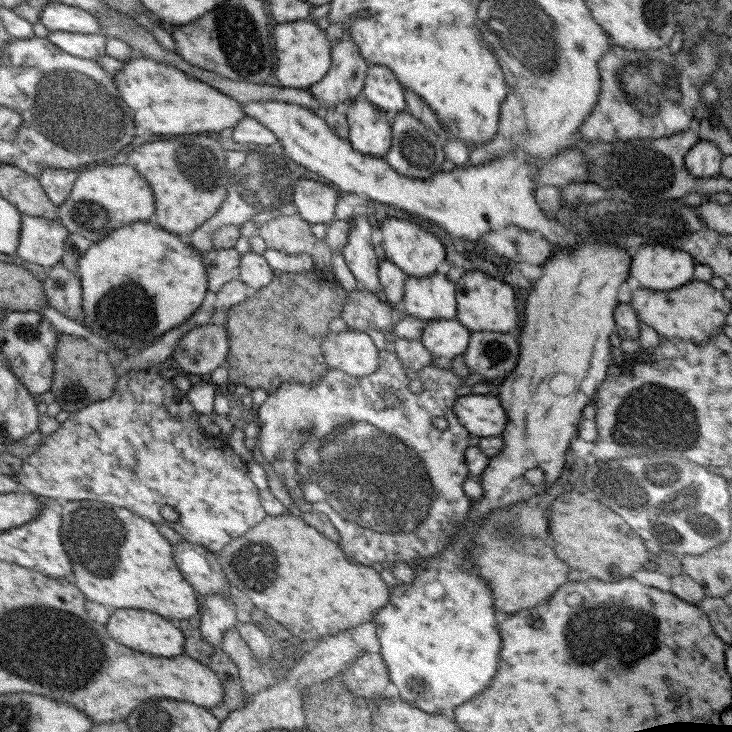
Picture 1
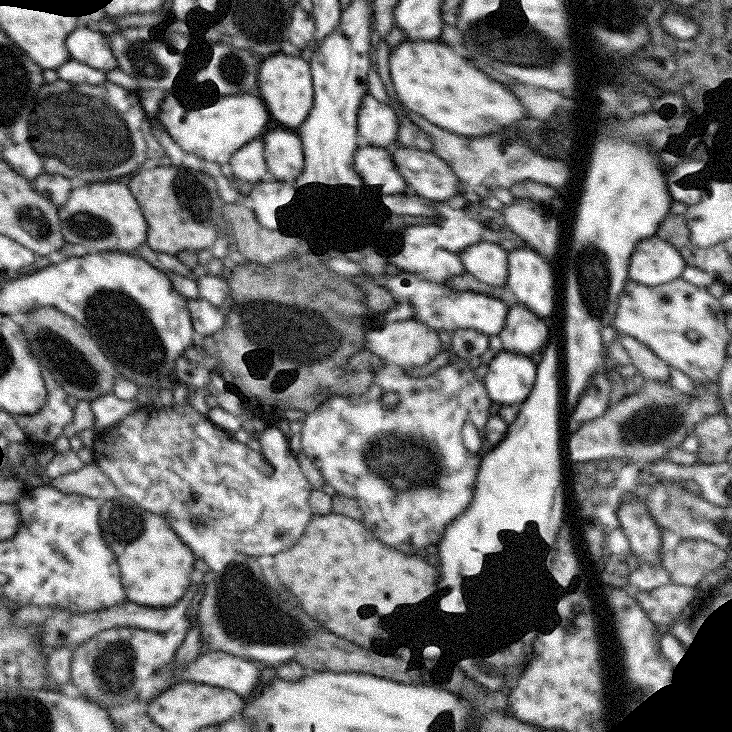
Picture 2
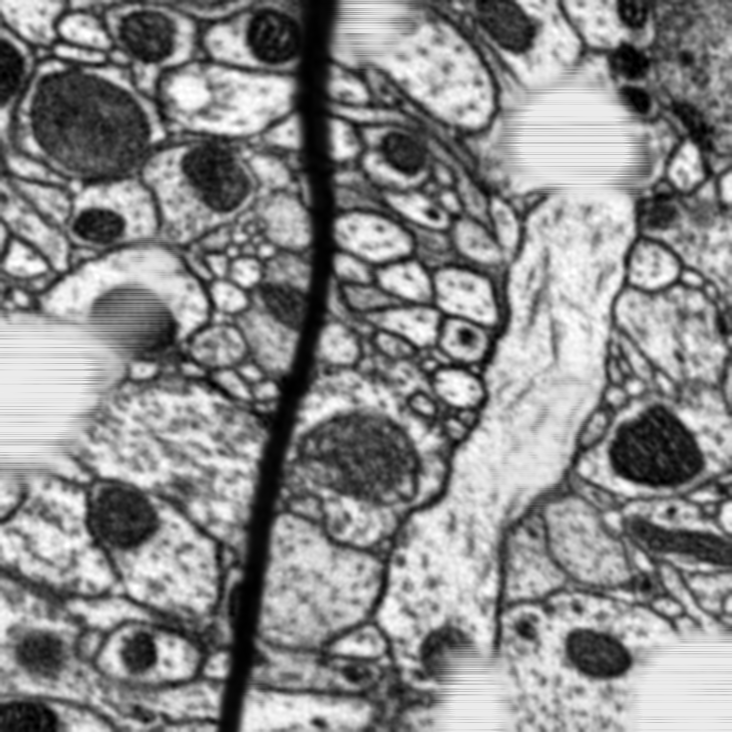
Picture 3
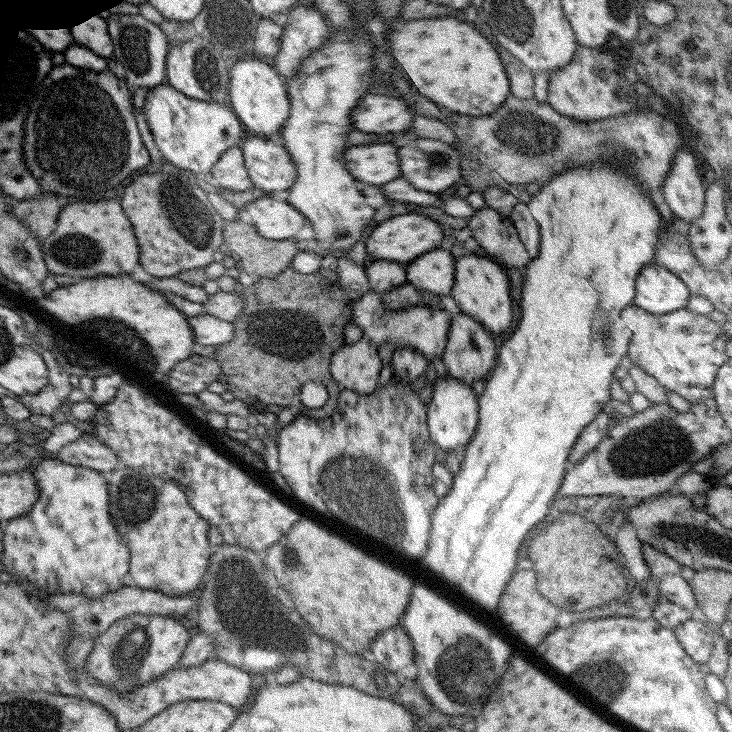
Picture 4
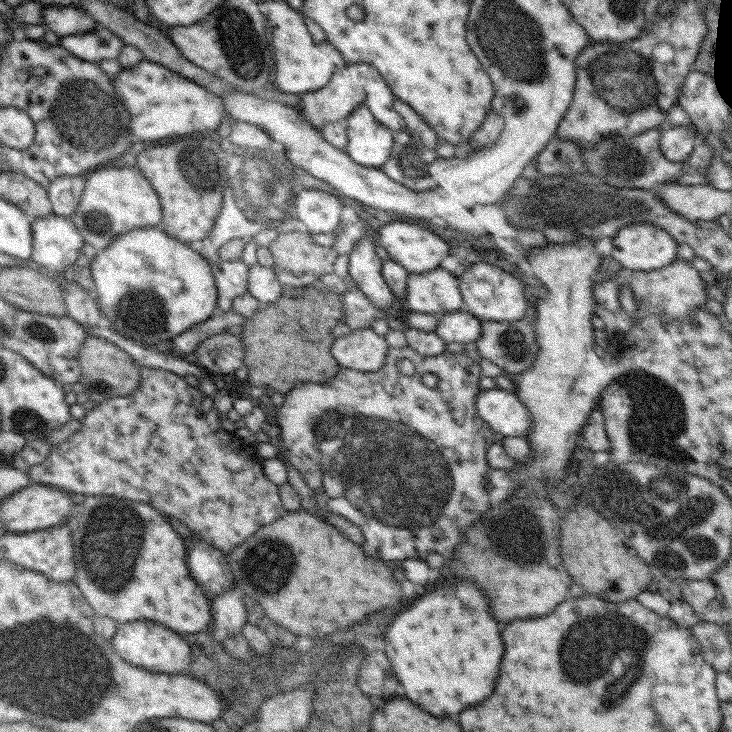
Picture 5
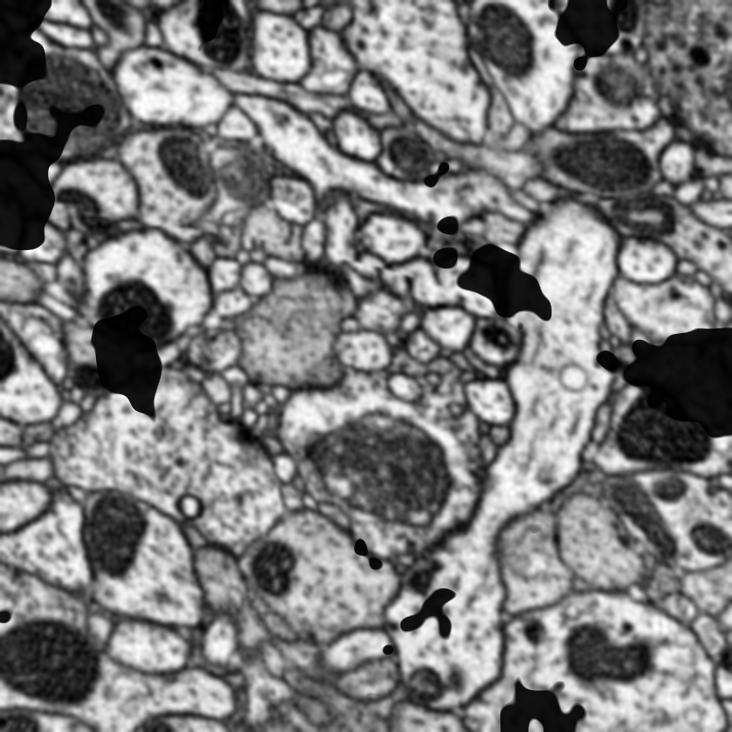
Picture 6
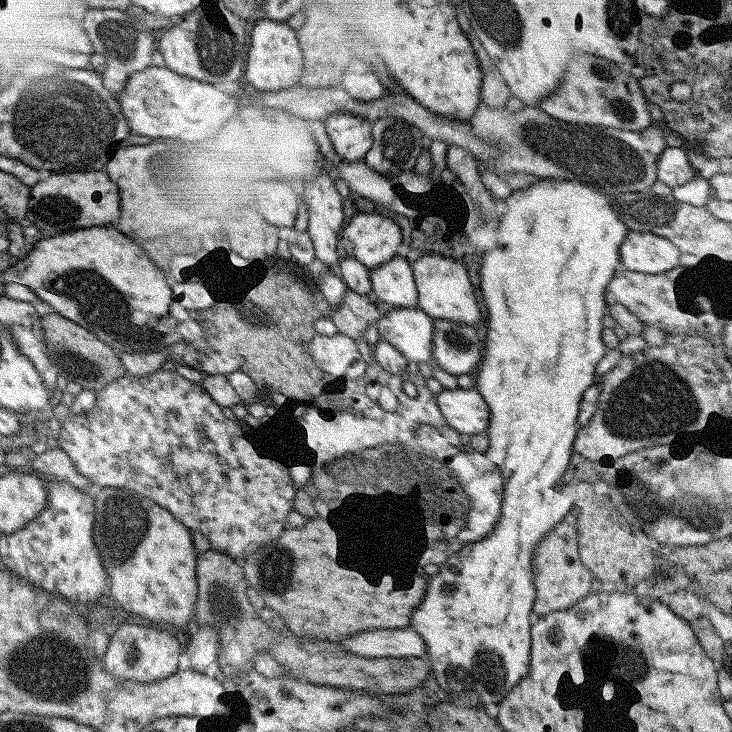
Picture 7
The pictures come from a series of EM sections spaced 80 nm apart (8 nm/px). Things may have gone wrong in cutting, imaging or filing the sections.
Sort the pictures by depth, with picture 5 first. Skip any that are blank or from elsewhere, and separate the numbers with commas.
5, 1, 6, 7, 3, 4, 2

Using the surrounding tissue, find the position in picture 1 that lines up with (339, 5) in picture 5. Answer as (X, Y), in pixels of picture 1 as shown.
(357, 11)

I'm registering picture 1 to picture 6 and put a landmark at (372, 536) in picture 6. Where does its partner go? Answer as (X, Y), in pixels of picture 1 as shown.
(356, 544)

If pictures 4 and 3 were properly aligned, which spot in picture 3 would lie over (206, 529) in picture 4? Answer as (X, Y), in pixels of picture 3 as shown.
(219, 555)

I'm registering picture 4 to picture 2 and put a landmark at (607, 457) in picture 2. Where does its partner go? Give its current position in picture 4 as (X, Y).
(610, 486)

